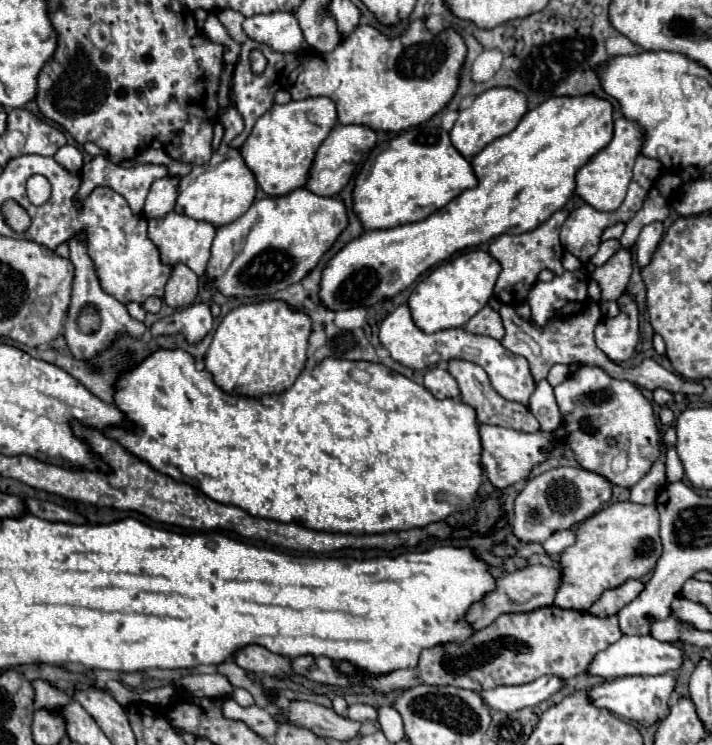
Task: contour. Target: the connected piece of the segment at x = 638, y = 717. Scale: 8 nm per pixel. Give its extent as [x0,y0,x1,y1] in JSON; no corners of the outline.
[588,674,674,726]

